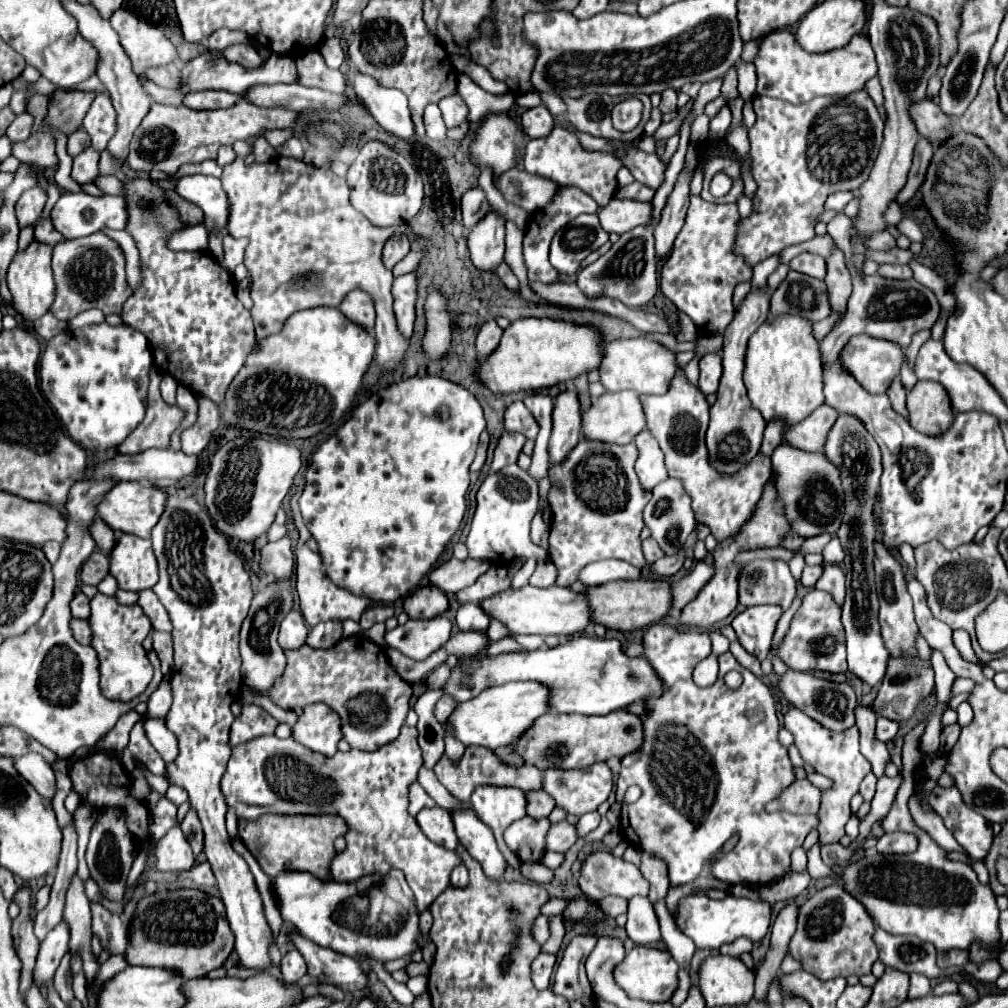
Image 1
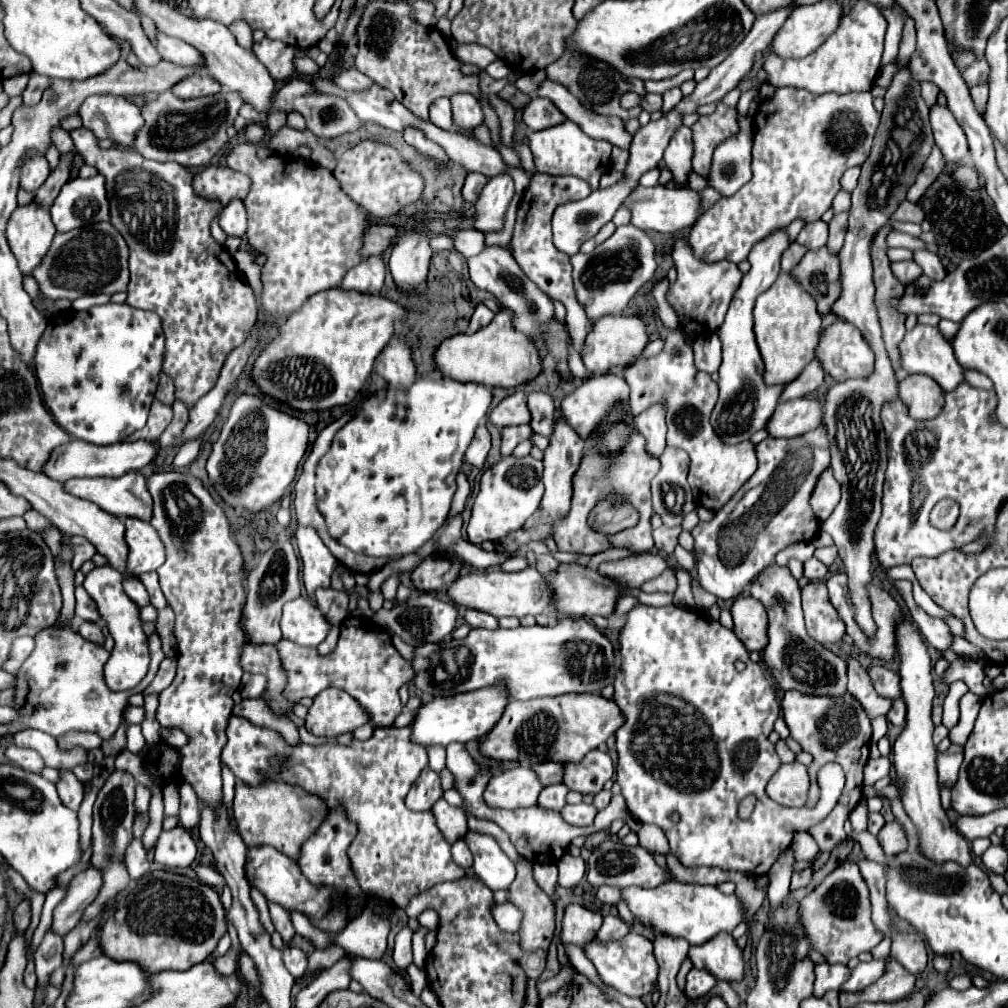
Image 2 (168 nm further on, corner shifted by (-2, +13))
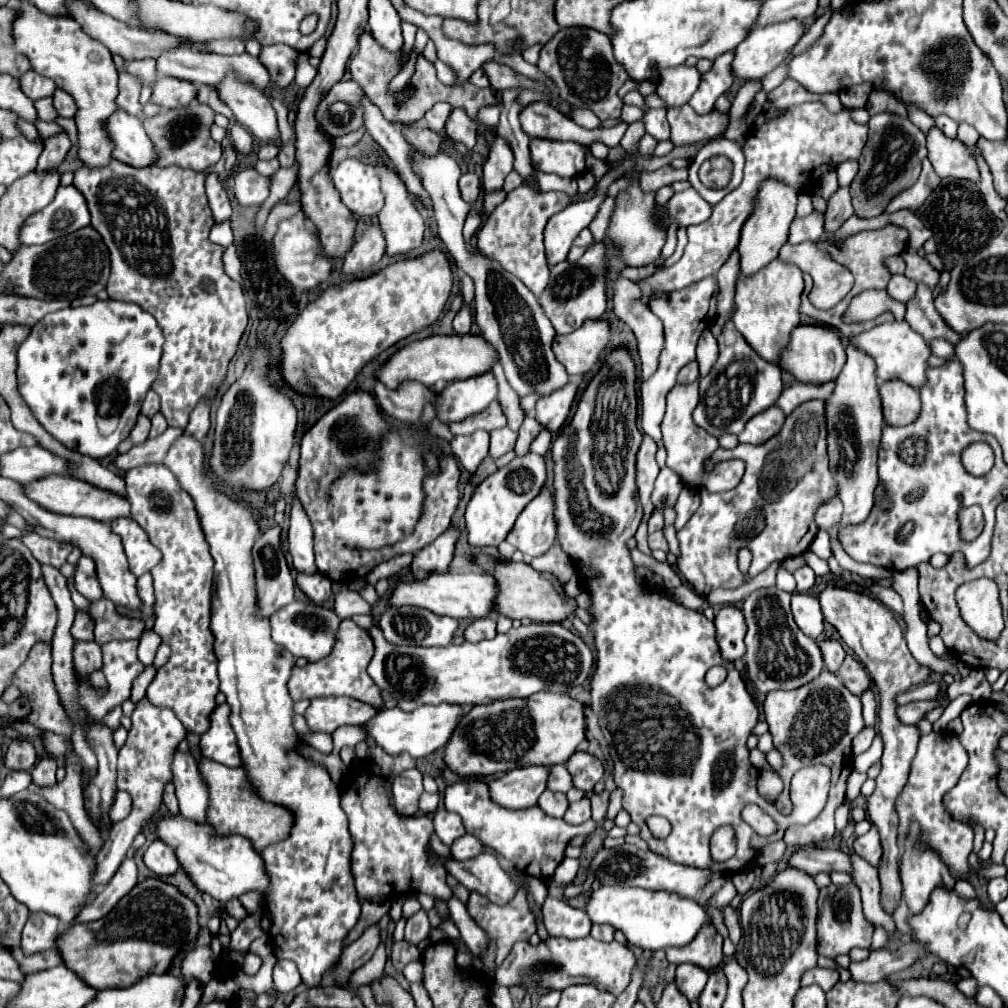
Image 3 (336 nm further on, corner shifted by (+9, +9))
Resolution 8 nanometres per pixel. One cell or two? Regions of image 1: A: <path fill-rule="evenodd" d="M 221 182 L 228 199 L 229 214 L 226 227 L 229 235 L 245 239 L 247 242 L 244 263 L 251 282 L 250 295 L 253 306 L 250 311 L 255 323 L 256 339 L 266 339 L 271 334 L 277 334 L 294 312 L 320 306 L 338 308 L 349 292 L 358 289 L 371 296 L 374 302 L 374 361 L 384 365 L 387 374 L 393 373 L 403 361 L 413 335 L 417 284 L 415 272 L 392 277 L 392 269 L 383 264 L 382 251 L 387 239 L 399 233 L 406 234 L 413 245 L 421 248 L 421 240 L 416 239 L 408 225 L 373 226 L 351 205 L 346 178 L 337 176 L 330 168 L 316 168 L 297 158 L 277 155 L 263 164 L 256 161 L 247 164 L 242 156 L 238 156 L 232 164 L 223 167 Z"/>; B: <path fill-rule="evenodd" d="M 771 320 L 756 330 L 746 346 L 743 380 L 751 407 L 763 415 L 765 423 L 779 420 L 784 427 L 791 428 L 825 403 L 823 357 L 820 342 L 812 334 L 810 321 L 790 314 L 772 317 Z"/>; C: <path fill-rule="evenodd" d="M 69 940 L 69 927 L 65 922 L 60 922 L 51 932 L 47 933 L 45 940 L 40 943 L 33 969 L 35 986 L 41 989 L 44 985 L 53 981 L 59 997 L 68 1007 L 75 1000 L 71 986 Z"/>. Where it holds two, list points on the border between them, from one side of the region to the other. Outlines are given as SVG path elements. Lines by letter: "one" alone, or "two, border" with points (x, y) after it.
A: two, border (394, 278), (391, 285), (393, 298), (392, 312), (397, 324), (397, 330), (409, 341)
B: one
C: two, border (67, 953), (60, 960), (52, 977), (53, 980)

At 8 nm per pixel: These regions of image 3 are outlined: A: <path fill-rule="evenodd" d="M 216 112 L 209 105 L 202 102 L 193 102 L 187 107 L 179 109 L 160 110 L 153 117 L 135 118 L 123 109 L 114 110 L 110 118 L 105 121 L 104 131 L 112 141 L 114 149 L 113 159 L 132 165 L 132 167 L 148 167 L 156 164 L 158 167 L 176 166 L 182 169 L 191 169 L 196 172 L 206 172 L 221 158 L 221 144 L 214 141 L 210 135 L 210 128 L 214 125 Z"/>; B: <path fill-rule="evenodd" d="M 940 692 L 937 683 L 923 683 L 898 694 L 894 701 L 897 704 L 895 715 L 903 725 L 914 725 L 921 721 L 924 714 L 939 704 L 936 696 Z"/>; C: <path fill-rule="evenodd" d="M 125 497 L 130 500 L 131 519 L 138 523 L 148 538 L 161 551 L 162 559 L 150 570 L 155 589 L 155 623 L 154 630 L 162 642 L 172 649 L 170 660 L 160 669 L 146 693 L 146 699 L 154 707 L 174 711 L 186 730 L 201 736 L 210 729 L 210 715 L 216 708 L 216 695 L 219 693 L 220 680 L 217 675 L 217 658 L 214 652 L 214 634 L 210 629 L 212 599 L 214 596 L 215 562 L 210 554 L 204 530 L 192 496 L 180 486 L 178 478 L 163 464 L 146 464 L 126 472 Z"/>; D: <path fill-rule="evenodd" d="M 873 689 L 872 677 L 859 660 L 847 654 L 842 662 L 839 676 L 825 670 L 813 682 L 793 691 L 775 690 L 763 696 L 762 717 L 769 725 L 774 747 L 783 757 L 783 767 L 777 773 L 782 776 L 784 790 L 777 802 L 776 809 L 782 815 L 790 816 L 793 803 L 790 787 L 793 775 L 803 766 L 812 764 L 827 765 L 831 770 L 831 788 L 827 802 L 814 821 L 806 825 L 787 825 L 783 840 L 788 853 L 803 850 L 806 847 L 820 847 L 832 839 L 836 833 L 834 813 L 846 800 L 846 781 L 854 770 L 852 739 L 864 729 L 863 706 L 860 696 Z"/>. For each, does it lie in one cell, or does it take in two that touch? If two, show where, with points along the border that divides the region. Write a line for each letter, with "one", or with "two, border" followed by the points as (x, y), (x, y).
A: two, border (142, 119), (140, 122), (155, 153), (155, 163)
B: two, border (935, 699), (917, 699), (897, 706)
C: one
D: two, border (839, 676), (838, 678), (841, 682), (859, 697)

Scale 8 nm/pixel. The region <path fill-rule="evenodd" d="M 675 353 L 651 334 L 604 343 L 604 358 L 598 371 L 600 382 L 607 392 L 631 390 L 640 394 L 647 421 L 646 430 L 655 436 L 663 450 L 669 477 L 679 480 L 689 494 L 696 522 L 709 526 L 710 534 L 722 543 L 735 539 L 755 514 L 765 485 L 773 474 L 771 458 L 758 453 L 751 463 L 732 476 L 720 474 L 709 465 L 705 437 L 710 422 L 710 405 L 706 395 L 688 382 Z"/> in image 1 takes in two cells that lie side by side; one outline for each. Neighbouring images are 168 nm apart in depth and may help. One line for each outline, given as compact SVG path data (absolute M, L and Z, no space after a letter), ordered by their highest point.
M651 334L645 337L613 340L604 343L604 358L600 361L600 382L607 392L631 390L640 395L663 395L668 392L676 371L680 370L677 356Z
M676 371L667 393L663 395L640 395L646 416L646 430L659 442L663 450L665 467L670 478L682 483L692 501L696 522L705 524L718 543L735 539L744 524L755 514L763 497L765 485L772 476L770 456L758 453L751 463L732 476L720 474L708 462L705 437L710 422L710 405L706 395L688 382L685 371Z

